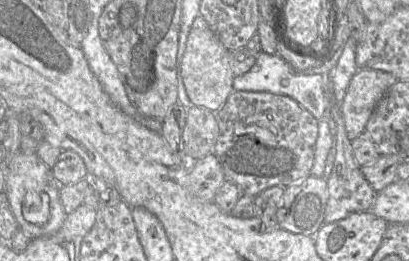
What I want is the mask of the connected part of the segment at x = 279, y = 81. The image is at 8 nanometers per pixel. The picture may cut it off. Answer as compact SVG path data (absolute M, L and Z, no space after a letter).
M261 51L248 72L234 77L232 89L233 91L269 92L289 96L308 110L318 121L326 117L329 112L328 97L323 89L323 75L299 74L278 54L270 55Z

